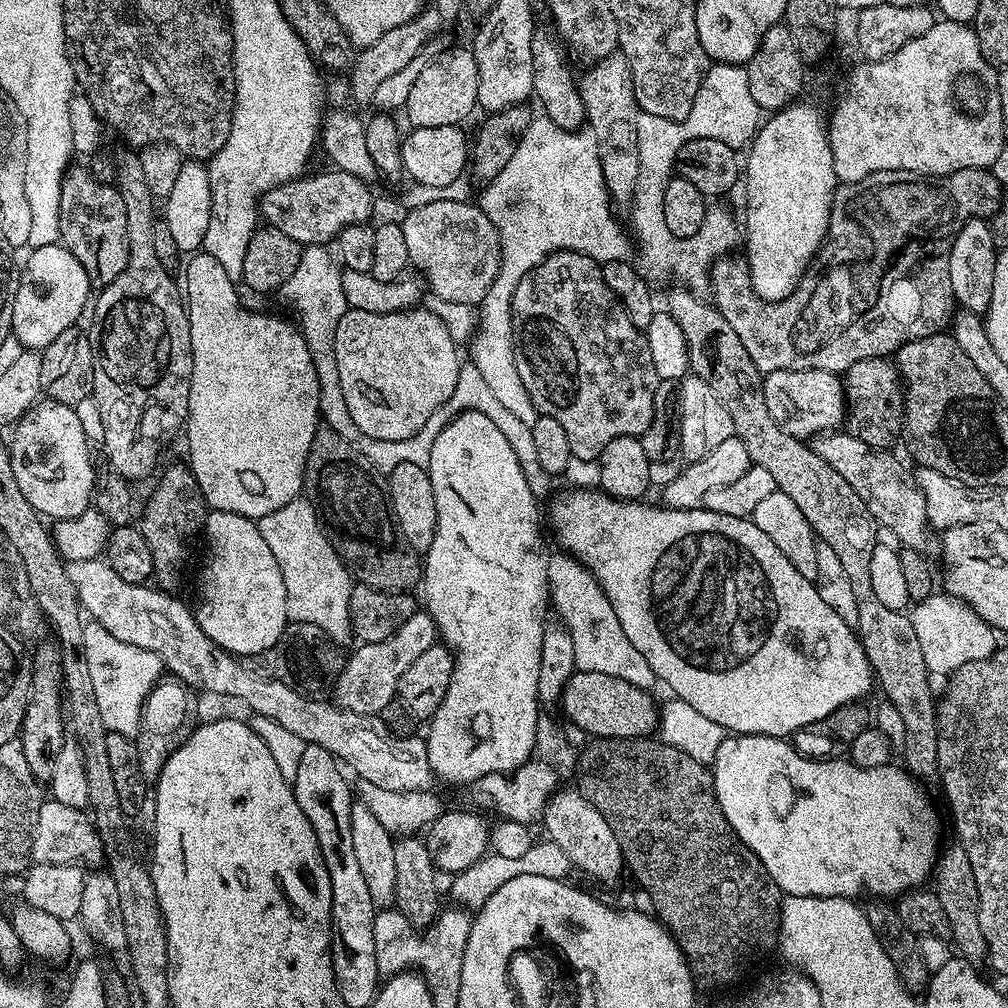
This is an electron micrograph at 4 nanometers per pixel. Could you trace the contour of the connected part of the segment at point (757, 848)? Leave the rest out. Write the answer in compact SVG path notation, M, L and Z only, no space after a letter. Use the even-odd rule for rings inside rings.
M728 734L725 735L722 746L718 746L718 754L715 760L710 765L710 771L712 773L712 785L716 791L716 801L718 806L722 810L722 814L726 818L726 822L730 827L736 831L736 837L746 845L749 850L758 857L762 862L762 866L766 870L766 874L770 874L770 878L780 888L781 893L784 896L847 896L849 898L859 897L859 892L865 888L866 891L872 895L872 898L899 898L906 892L910 892L921 887L920 884L924 879L933 875L936 862L938 859L938 847L936 843L940 840L940 824L936 821L936 812L932 808L916 808L916 784L917 781L913 779L911 775L903 767L895 768L894 765L888 764L889 762L877 762L871 766L861 766L859 764L853 764L844 758L833 758L831 760L812 760L809 756L804 756L798 751L798 749L792 747L791 743L787 739L778 736L745 736L743 734Z

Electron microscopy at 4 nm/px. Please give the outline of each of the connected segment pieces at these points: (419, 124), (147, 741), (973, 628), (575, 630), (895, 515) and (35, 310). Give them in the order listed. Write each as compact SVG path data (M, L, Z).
M449 46L446 51L440 52L428 61L428 65L422 70L422 74L418 74L418 78L414 81L414 87L410 89L410 98L406 98L403 106L403 111L408 112L408 120L412 123L411 127L416 130L423 130L425 128L433 128L434 126L450 126L455 124L457 126L463 125L464 119L471 114L472 111L477 111L478 105L476 99L478 98L478 62L474 58L471 47L464 46L464 48L456 48L456 46Z
M162 678L148 689L144 705L140 707L140 730L134 737L138 746L138 766L142 766L145 780L155 781L174 750L182 747L197 728L196 715L200 712L200 704L196 696L193 689L175 678Z
M947 594L930 595L919 601L911 609L910 615L914 634L918 634L918 643L922 646L922 658L926 658L926 666L933 677L947 678L954 670L958 670L958 666L986 658L994 650L994 643L992 644L993 628L970 605L963 604L961 600L956 600L953 596Z
M560 550L557 553L557 556L555 553L548 557L548 594L555 615L566 626L574 642L577 669L610 674L645 690L655 689L658 681L654 670L650 670L650 662L646 662L646 658L634 650L630 638L626 638L626 630L622 630L622 622L618 622L614 606L610 606L610 598L606 598L594 574L590 574L581 560L575 560L567 552Z
M847 430L821 432L819 436L811 437L810 445L814 454L826 462L826 466L834 466L834 470L838 470L838 474L850 482L854 494L858 494L866 510L870 510L873 521L883 531L885 528L892 532L891 539L897 545L918 550L918 554L929 558L941 555L942 540L928 523L926 500L922 498L920 485L916 483L915 475L904 469L903 462L898 457L891 456L891 451L866 446L866 442L851 436Z
M63 243L34 248L27 255L24 272L22 268L18 276L11 335L15 339L17 336L25 349L42 350L50 346L50 342L54 342L62 330L77 323L76 319L84 312L90 285L82 262L78 262L78 258L74 258Z

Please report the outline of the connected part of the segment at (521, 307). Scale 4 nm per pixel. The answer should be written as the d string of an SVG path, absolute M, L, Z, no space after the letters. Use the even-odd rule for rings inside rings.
M562 250L547 256L514 290L512 337L516 343L516 365L537 413L549 416L566 430L570 450L578 458L599 460L602 450L623 436L641 437L654 418L656 371L650 358L648 337L630 322L622 302L606 286L603 267L581 252Z

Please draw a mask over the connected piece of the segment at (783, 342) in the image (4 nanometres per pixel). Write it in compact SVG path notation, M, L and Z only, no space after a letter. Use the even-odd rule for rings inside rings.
M971 168L970 170L958 170L949 176L919 176L917 172L899 172L898 170L886 170L875 172L866 178L862 178L853 184L840 184L836 193L832 196L832 209L828 219L828 235L826 242L820 245L815 260L809 264L804 276L800 279L800 285L791 292L785 300L763 300L754 290L748 273L748 261L743 255L729 254L720 257L712 266L710 273L711 301L716 309L730 322L734 334L738 334L739 341L746 348L746 354L754 362L754 366L761 374L767 374L774 370L826 370L842 374L854 362L869 360L875 356L891 357L906 342L914 342L918 338L932 336L936 332L945 331L949 327L950 317L954 312L954 297L950 284L944 284L944 224L952 224L952 220L974 220L977 218L990 218L998 210L1000 205L1000 193L1002 185L996 181L995 171L987 168Z

